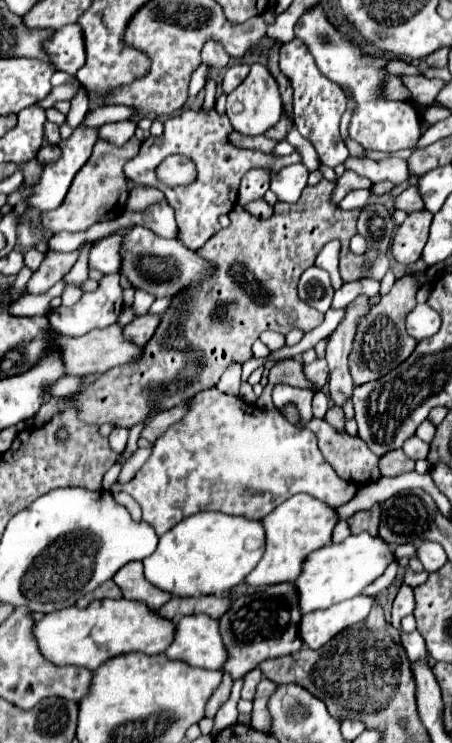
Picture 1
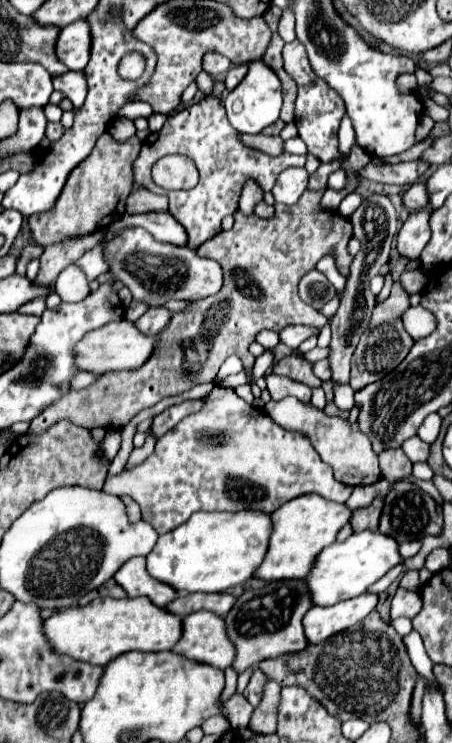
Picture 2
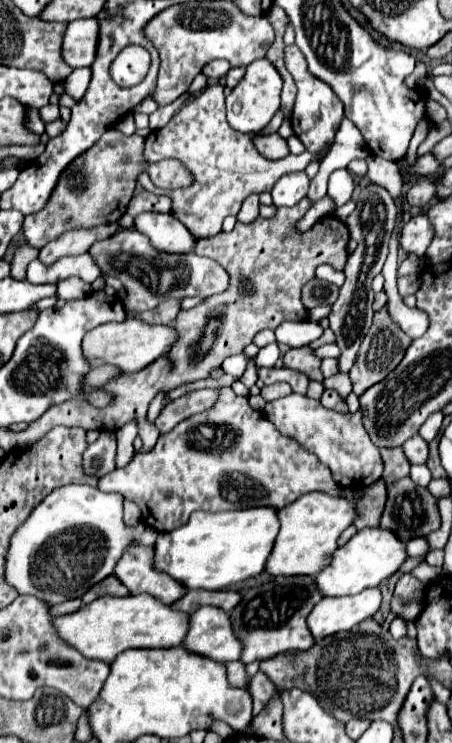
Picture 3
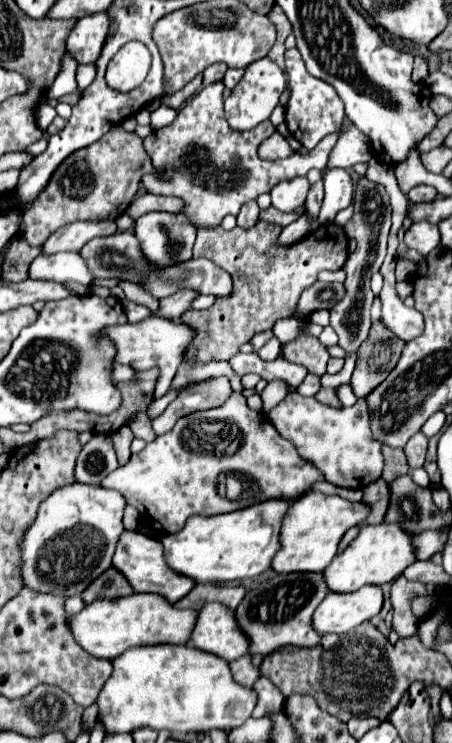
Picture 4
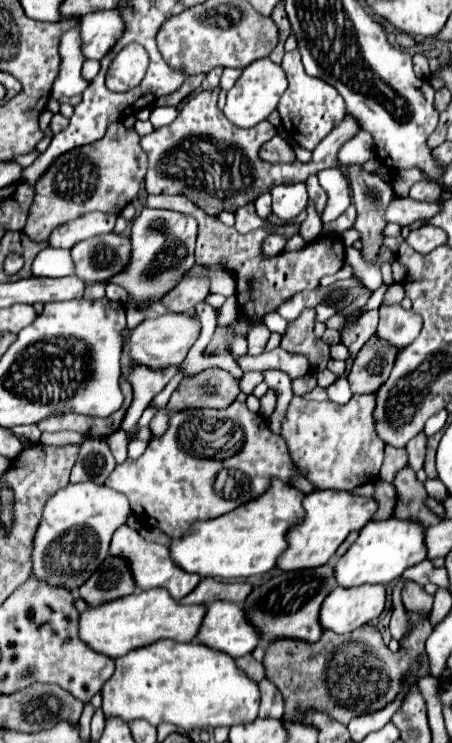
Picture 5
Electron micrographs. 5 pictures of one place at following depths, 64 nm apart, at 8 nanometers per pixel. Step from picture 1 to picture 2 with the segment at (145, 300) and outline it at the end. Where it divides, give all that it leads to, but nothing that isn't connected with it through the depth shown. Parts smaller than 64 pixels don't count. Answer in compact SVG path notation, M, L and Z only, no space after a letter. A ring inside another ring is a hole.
M132 300L132 304L126 308L126 320L130 320L130 322L138 320L146 310L148 310L148 304L144 304L140 300Z

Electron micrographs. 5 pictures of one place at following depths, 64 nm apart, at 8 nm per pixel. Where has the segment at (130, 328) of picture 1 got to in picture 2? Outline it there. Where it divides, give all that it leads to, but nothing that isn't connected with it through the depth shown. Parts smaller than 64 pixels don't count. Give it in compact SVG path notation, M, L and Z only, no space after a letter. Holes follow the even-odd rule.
M156 306L156 308L148 308L148 312L144 316L140 316L134 324L136 324L136 328L140 328L142 332L148 332L152 336L170 322L170 316L172 316L172 312Z

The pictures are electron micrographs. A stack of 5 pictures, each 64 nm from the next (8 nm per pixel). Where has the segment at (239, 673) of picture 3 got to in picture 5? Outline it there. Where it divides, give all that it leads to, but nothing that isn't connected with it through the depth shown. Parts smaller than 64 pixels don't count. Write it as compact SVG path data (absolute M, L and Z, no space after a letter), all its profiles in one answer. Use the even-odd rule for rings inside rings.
M252 654L242 656L240 660L236 660L236 666L238 666L250 680L254 680L254 682L262 680L262 676L264 676L264 666L262 666L262 662L256 662L256 660L252 658Z

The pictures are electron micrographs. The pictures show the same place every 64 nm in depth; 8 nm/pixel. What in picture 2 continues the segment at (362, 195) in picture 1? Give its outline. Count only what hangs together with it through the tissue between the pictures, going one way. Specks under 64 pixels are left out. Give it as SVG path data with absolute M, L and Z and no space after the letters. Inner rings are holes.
M352 192L352 194L348 194L348 196L340 202L338 212L340 212L342 216L350 216L360 204L362 204L362 196L360 196L358 192Z

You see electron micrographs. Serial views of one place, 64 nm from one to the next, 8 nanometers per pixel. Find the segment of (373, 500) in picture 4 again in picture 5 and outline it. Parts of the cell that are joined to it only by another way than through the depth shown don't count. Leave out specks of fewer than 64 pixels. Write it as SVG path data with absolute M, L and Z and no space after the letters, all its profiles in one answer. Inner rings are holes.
M376 480L376 482L374 482L374 496L372 496L372 498L378 502L378 510L376 510L376 516L374 516L372 520L390 518L392 512L394 512L394 504L396 504L394 486L392 486L390 482Z

